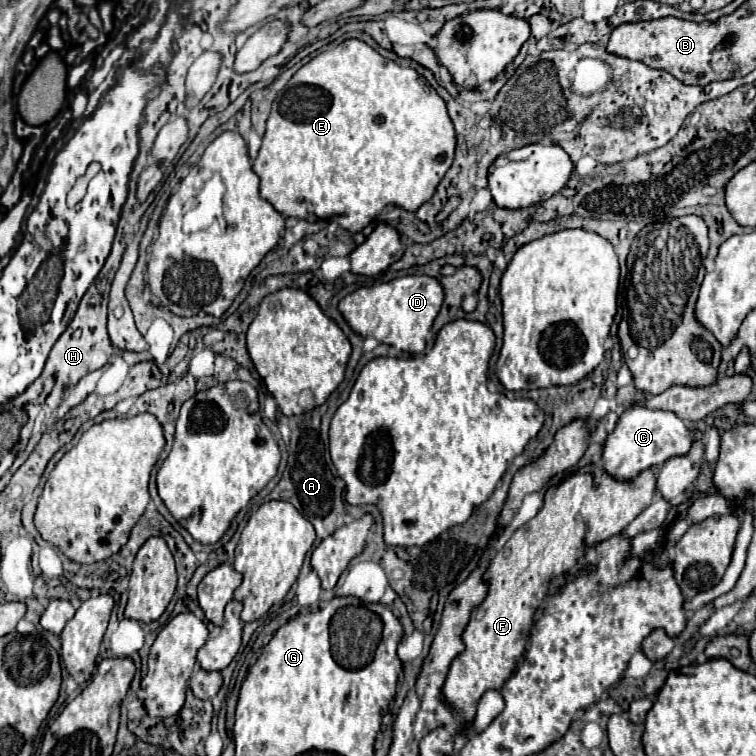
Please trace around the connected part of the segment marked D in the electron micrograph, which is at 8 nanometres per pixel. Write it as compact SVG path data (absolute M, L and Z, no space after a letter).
M405 275L387 283L361 287L339 303L339 311L351 329L363 337L375 337L379 343L393 345L407 353L421 353L427 333L443 305L443 285L429 275Z

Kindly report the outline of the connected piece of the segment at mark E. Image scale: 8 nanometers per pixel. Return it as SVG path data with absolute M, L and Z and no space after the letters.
M347 39L335 49L323 51L317 57L313 57L307 65L303 65L285 85L283 95L273 101L271 115L267 119L267 131L263 135L263 145L259 149L259 155L253 163L253 171L261 179L261 197L267 199L283 217L297 217L305 221L313 219L339 219L341 227L345 227L351 233L363 231L387 205L397 205L407 211L417 211L423 203L427 203L437 189L437 183L443 179L447 169L451 167L455 157L456 133L453 129L453 123L447 115L445 101L437 95L437 91L411 67L401 67L399 63L385 59L379 55L373 47L359 39Z

